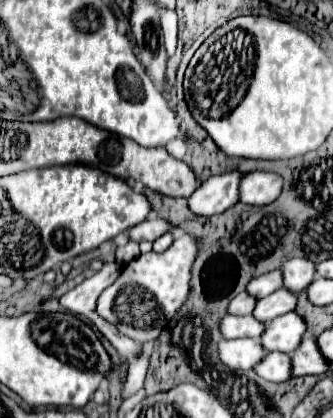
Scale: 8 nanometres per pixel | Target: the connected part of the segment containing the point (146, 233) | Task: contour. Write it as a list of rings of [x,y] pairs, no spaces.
[[[151,216],[145,222],[141,222],[139,226],[133,226],[129,230],[129,238],[135,242],[143,242],[143,240],[155,242],[159,236],[163,236],[167,232],[175,232],[175,230],[177,228],[171,222],[165,222],[163,218],[157,218],[157,216]]]

